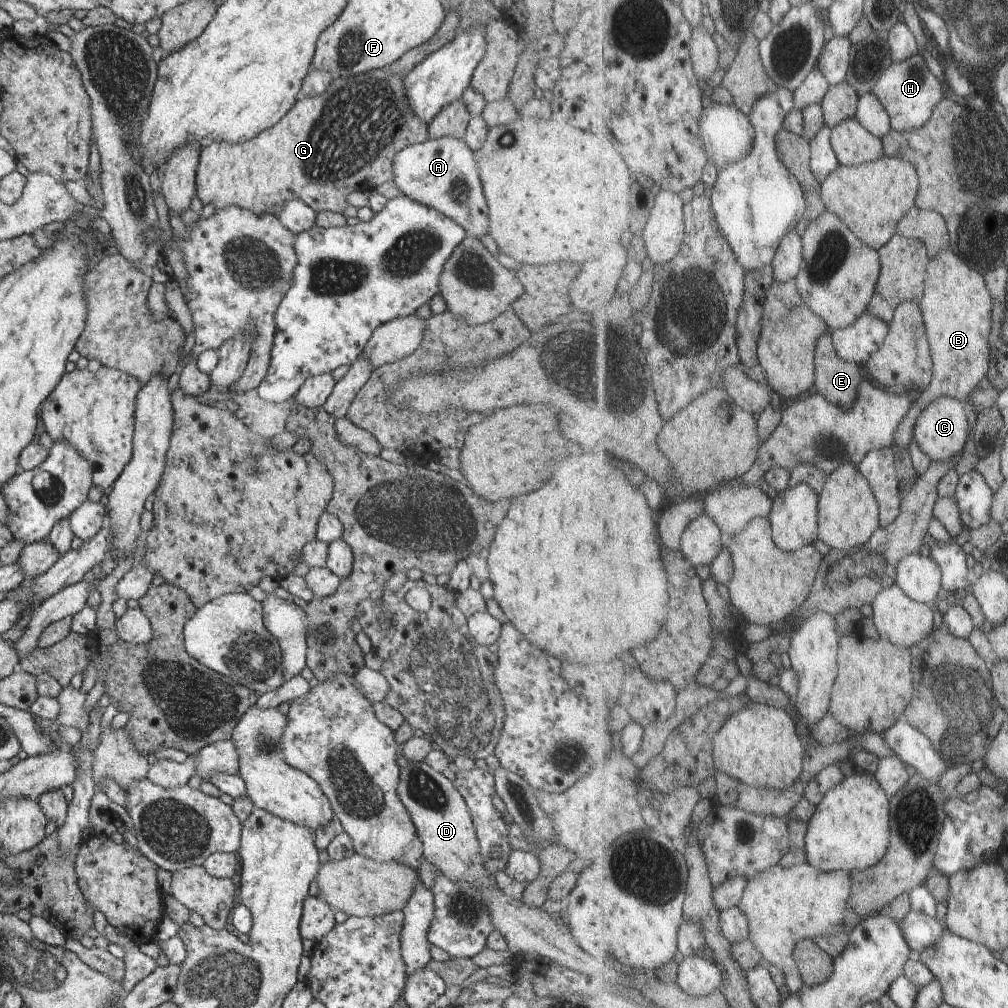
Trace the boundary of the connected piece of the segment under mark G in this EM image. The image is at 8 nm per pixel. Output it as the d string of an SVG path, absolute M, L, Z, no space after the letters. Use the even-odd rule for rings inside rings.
M387 68L348 78L335 78L324 94L314 98L301 95L278 124L260 132L256 138L240 144L212 142L201 149L195 176L195 196L203 206L213 204L216 212L230 206L238 206L258 216L273 214L278 217L284 204L290 200L302 200L317 213L330 211L330 206L314 206L314 202L308 202L314 200L314 188L322 188L320 192L324 196L340 198L340 208L332 206L332 211L344 212L349 206L348 202L342 202L344 198L356 190L369 189L372 192L380 184L390 182L394 178L394 156L407 146L426 142L429 136L429 125L426 126L408 104L403 78L398 74L388 74ZM324 184L328 184L334 194L328 194Z

